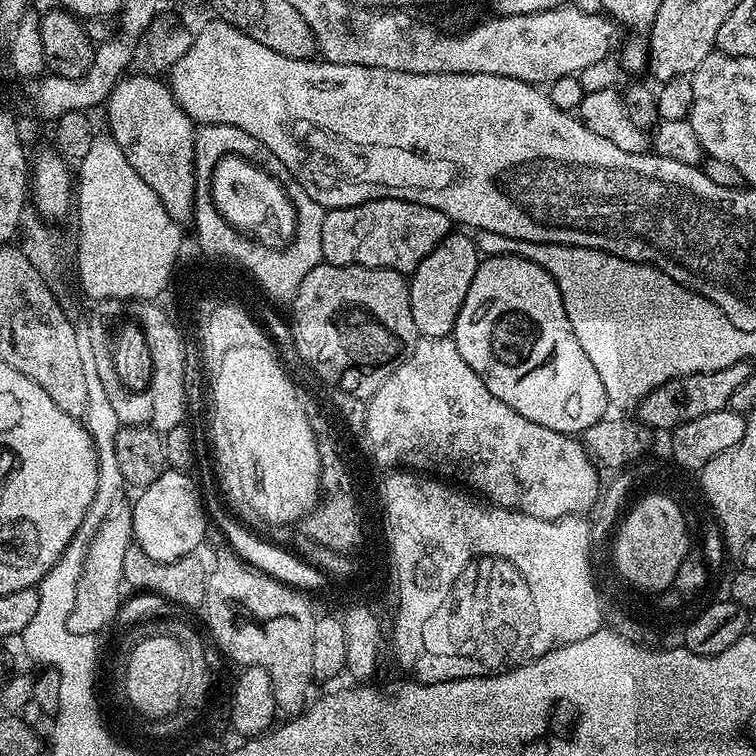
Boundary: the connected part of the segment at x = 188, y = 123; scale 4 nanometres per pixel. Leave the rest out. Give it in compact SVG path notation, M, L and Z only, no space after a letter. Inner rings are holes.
M125 75L114 86L106 101L108 108L108 128L111 138L118 142L122 154L126 154L126 162L138 170L138 178L150 186L154 194L166 206L166 214L171 219L185 221L196 215L196 134L197 125L178 106L171 87L152 76Z

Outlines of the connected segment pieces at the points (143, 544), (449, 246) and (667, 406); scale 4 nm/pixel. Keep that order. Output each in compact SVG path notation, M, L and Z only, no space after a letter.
M166 470L139 493L132 504L132 539L135 547L150 554L154 562L174 562L193 555L210 526L206 504L188 472Z
M452 230L410 273L410 314L414 317L414 326L421 337L451 337L452 331L456 329L458 314L462 310L462 302L466 302L470 282L474 282L474 274L481 259L480 253L476 251L475 239L467 231Z
M747 360L734 362L734 366L726 366L717 372L699 372L698 374L686 374L674 378L670 382L662 382L646 398L642 398L638 405L638 418L647 428L659 430L671 430L682 426L686 422L694 422L694 418L702 418L702 414L722 412L728 408L730 398L754 368Z

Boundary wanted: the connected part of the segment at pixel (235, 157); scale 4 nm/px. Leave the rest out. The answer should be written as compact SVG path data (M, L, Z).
M226 152L210 162L210 182L212 182L212 206L218 218L228 228L238 228L244 232L256 232L260 238L272 242L276 234L286 234L288 224L292 224L289 188L284 180L267 168L260 160L252 159L243 152Z

